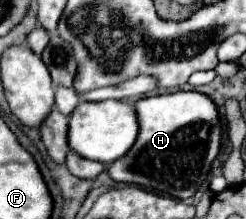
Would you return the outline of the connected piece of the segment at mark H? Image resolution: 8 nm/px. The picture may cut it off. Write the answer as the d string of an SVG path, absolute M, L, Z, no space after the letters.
M197 91L145 97L135 103L139 135L127 155L107 167L115 183L141 185L161 195L189 199L207 179L213 159L221 147L221 125L213 101Z

